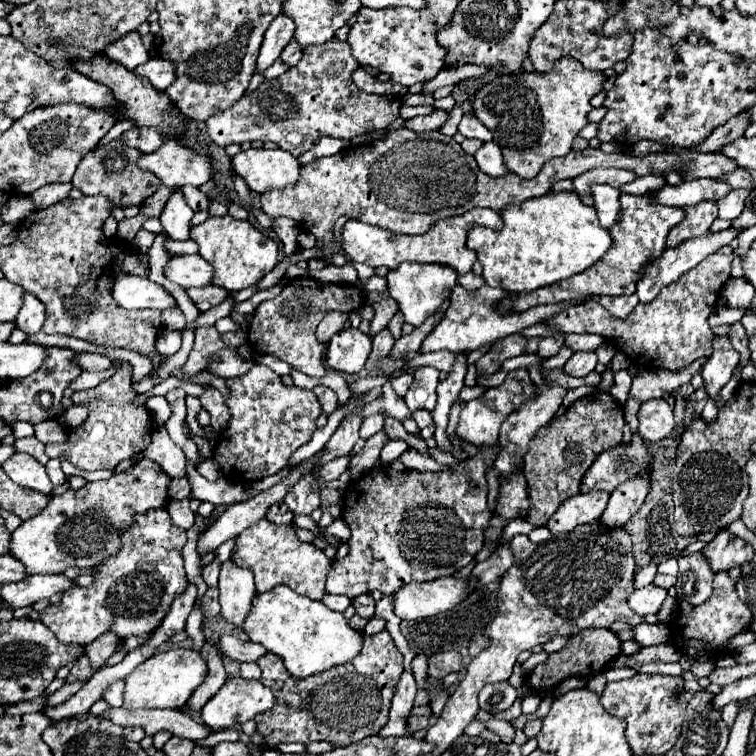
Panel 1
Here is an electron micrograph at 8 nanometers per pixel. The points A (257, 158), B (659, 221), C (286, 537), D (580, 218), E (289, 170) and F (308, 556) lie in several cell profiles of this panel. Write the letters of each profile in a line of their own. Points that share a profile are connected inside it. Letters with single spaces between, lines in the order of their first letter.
A E
B
C F
D

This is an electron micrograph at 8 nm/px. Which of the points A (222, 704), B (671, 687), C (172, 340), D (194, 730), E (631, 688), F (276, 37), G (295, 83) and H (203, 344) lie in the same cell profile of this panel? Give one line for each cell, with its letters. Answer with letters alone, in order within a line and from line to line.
A
B E
C
D
F
G
H

